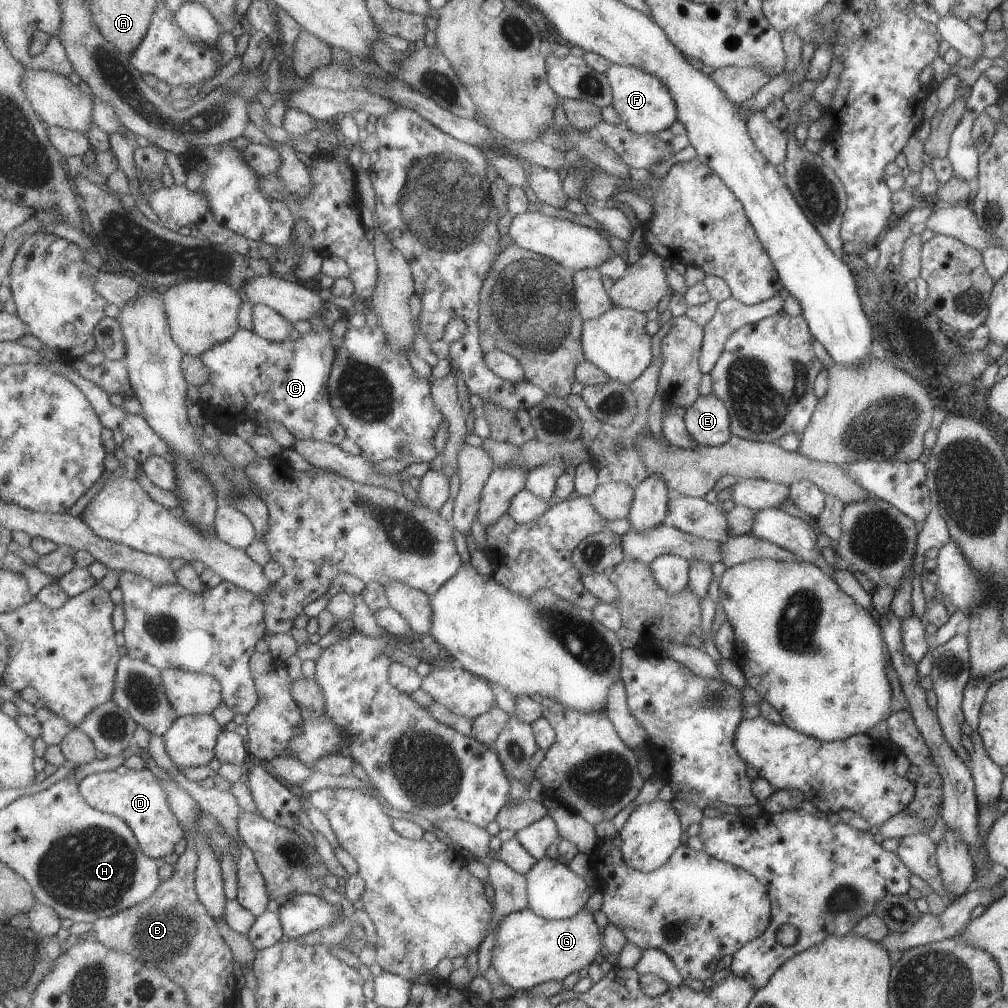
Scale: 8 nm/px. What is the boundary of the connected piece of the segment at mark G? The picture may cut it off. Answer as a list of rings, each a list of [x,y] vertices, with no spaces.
[[[529,908],[505,916],[496,947],[491,951],[491,964],[505,984],[525,991],[547,981],[563,982],[570,974],[589,966],[602,950],[599,926],[587,909],[581,909],[573,918],[556,921],[547,920]]]

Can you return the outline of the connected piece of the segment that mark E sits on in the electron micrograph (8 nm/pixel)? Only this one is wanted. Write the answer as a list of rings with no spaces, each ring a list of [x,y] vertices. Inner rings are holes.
[[[712,392],[699,395],[682,415],[687,432],[699,445],[716,447],[730,439],[727,407]]]

